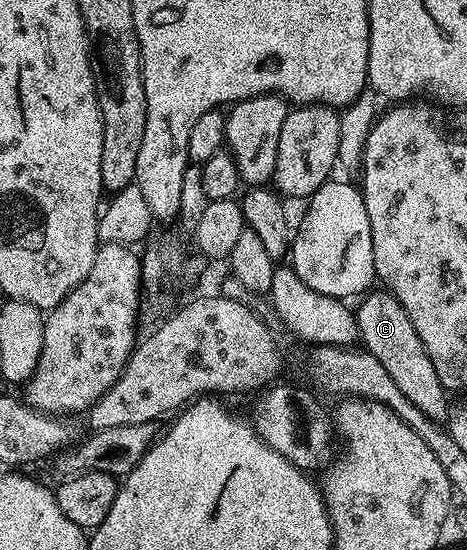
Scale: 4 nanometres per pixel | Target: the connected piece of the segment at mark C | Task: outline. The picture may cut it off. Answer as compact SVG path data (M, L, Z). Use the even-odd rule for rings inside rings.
M370 290L362 298L366 299L355 307L360 346L382 363L383 369L387 369L387 374L395 380L395 385L399 385L399 390L411 401L411 405L427 413L427 417L448 420L450 396L439 381L439 373L435 373L435 365L431 365L431 357L427 357L427 349L423 349L423 341L419 341L419 333L415 333L415 325L411 325L411 317L407 317L407 309L399 305L392 291L377 290Z

